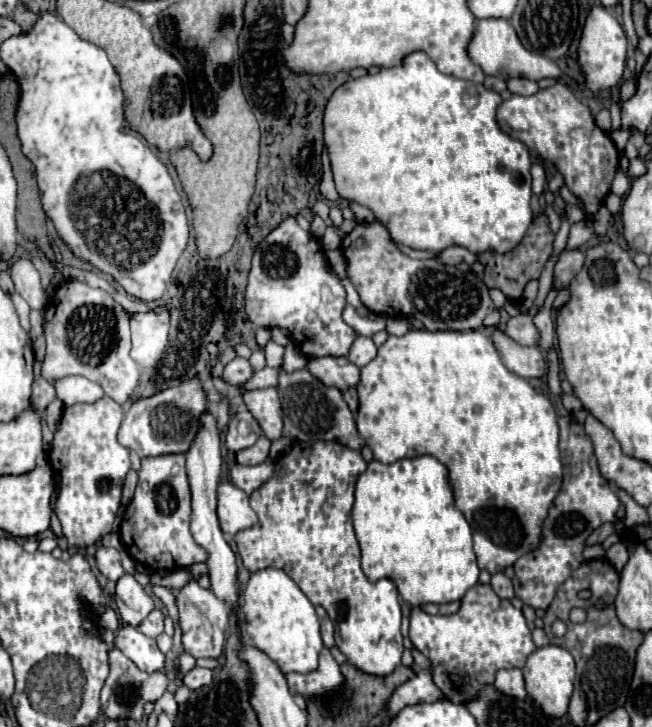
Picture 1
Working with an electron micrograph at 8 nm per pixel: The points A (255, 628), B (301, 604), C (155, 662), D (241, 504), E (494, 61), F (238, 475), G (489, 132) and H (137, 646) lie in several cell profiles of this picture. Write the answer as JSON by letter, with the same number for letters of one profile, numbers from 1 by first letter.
{"A":1,"B":1,"C":2,"D":3,"E":4,"F":5,"G":6,"H":2}

